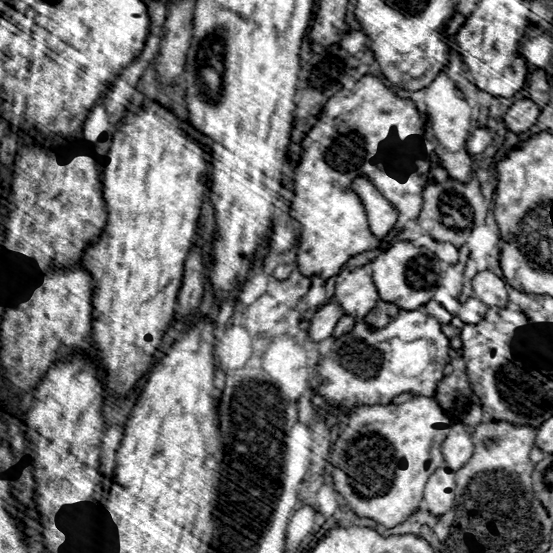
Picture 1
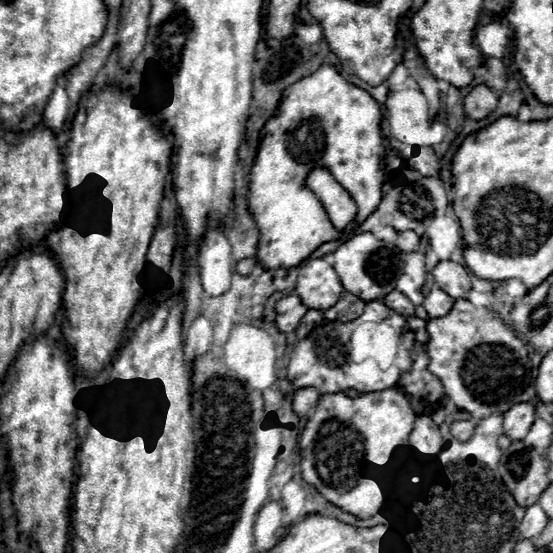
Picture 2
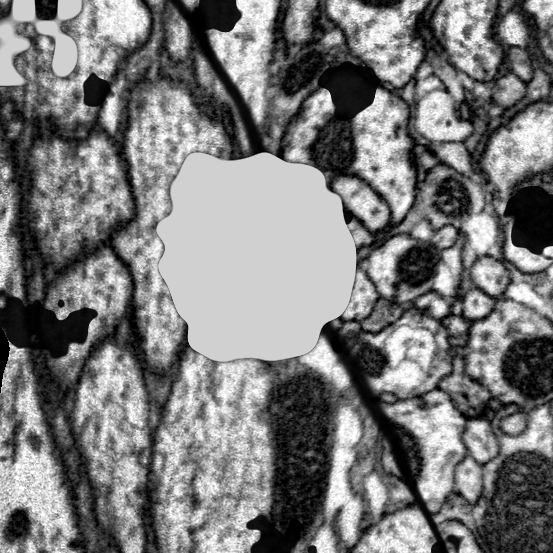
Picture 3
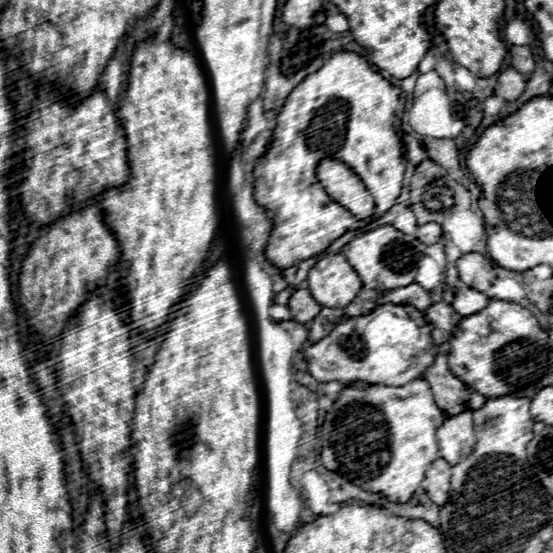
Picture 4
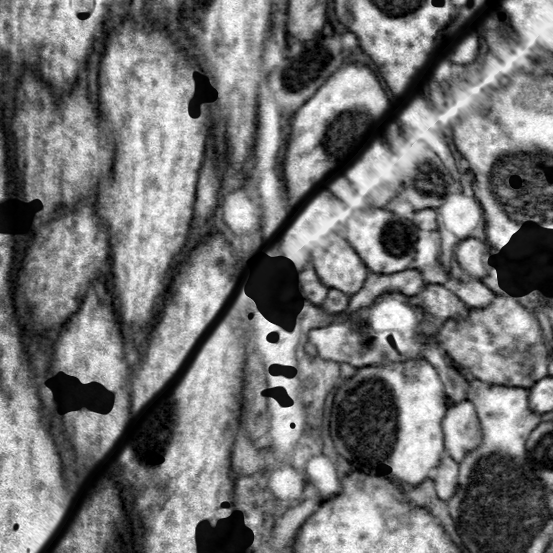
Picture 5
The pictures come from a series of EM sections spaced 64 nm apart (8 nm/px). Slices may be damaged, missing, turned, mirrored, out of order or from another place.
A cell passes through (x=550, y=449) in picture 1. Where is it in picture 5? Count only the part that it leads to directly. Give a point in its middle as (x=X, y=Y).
(x=545, y=396)

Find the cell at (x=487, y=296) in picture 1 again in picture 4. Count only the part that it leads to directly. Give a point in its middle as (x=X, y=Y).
(x=475, y=271)

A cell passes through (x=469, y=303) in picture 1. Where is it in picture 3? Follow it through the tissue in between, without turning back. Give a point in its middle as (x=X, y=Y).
(x=476, y=307)

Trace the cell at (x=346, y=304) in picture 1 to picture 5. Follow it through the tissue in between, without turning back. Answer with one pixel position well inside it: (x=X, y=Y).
(x=341, y=268)

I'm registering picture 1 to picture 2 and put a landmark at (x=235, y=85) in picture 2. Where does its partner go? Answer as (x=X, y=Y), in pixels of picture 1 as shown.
(x=278, y=89)

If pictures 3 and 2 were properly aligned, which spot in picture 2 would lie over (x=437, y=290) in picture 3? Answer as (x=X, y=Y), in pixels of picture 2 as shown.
(x=402, y=289)

